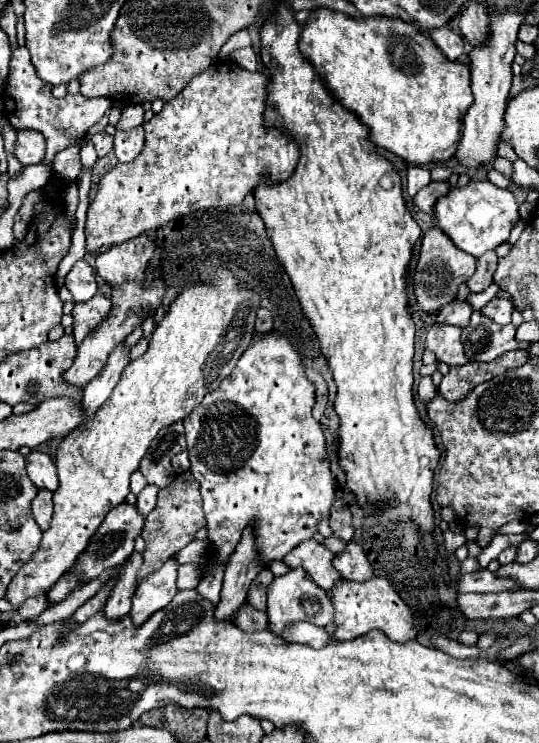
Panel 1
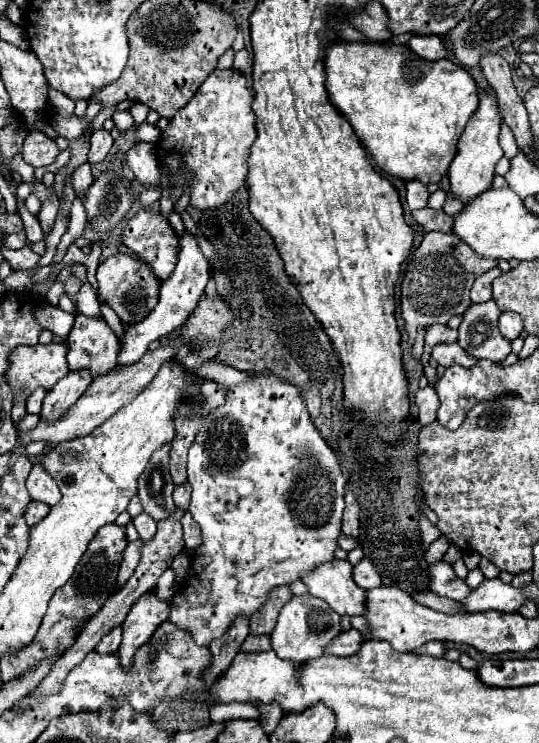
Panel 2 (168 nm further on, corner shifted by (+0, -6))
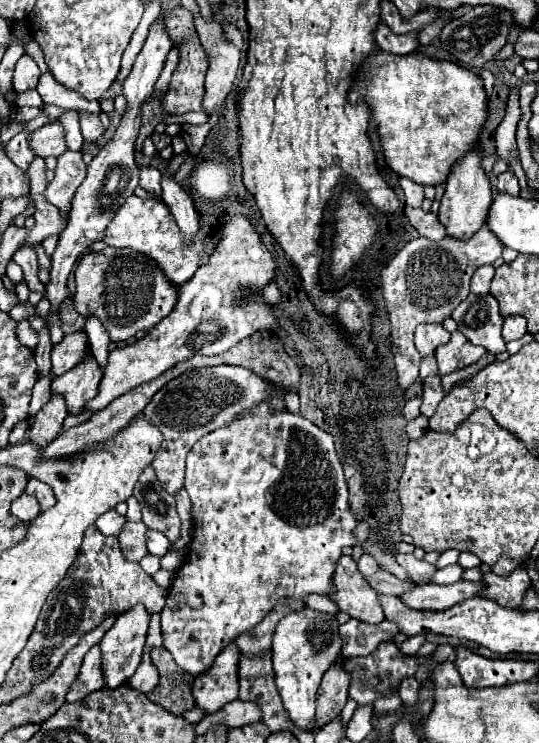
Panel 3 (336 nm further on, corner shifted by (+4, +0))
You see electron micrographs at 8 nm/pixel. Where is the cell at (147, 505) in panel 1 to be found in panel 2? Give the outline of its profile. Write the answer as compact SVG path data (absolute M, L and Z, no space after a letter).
M141 513L139 517L135 517L133 523L135 523L135 527L139 531L139 537L143 541L149 541L157 533L157 523L153 523L153 519L149 519L145 513Z

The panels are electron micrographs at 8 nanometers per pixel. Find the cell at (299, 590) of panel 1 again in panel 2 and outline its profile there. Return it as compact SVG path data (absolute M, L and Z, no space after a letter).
M295 595L281 609L277 627L271 635L271 643L279 659L289 659L295 663L295 667L301 667L309 659L319 659L335 635L339 635L339 615L325 601L317 597L311 597L311 595L297 597Z

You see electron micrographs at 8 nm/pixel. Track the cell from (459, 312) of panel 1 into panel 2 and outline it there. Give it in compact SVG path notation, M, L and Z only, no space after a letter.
M429 325L425 327L425 349L423 349L423 363L431 359L431 349L439 343L455 343L457 331L449 329L447 325Z

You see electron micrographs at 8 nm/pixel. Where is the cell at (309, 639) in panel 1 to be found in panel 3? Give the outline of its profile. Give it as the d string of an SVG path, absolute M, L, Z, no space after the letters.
M349 619L339 627L339 633L343 639L343 657L359 657L375 651L381 641L393 639L393 635L397 633L397 625L393 625L391 621L369 625L357 619Z

